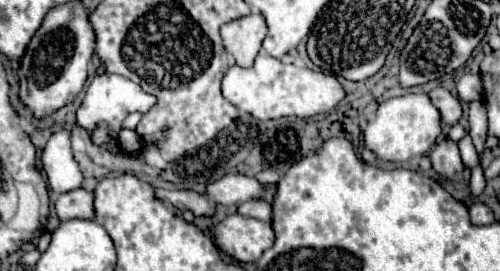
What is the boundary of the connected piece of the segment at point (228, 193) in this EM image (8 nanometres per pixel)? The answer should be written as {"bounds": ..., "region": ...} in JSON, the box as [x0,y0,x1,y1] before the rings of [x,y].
{"bounds":[207,174,275,206],"region":[[[225,174],[213,184],[207,184],[207,198],[215,204],[225,204],[225,206],[241,204],[251,198],[263,198],[271,202],[273,194],[275,194],[273,184],[261,184],[255,178],[243,174]]]}

